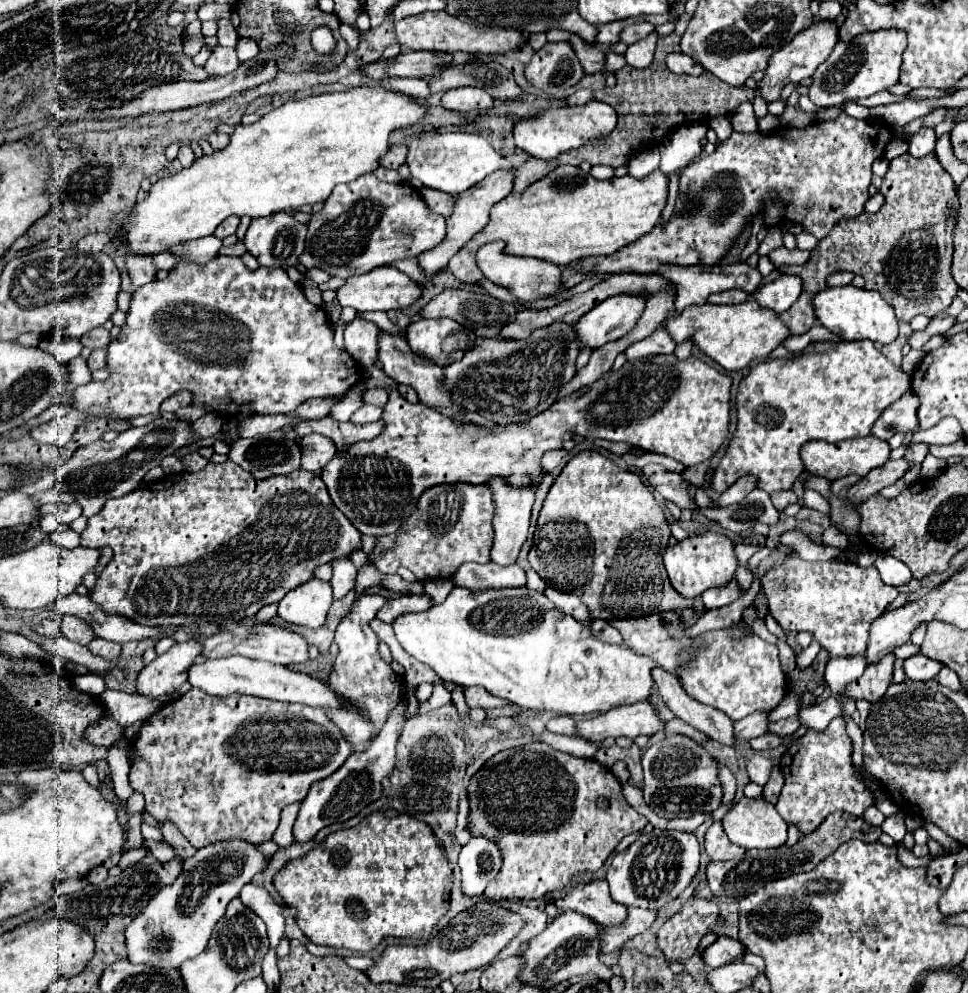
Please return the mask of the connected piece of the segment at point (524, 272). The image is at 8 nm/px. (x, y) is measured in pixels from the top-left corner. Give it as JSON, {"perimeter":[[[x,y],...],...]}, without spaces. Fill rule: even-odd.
{"perimeter":[[[502,242],[484,244],[478,250],[476,260],[478,260],[478,268],[486,274],[488,280],[492,280],[498,286],[508,288],[514,296],[522,300],[548,298],[548,296],[556,296],[564,292],[560,290],[560,268],[558,266],[550,266],[548,262],[538,262],[536,258],[506,258],[506,254],[502,254]]]}

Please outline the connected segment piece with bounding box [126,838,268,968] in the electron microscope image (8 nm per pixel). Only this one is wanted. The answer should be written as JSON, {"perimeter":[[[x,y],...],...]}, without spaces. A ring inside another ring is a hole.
{"perimeter":[[[230,840],[230,842],[216,842],[202,850],[198,850],[192,858],[182,862],[182,874],[176,878],[172,886],[162,888],[148,906],[134,918],[134,922],[126,928],[126,950],[128,960],[132,964],[150,964],[156,968],[180,968],[182,962],[198,956],[212,934],[212,926],[222,918],[228,902],[240,894],[242,886],[248,884],[256,874],[260,874],[266,868],[268,860],[254,848],[254,844],[246,840]]]}

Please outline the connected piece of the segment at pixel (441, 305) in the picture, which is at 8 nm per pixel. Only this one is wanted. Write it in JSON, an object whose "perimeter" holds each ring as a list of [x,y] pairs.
{"perimeter":[[[444,290],[436,298],[432,298],[420,312],[422,318],[452,318],[482,338],[496,338],[498,330],[502,330],[502,326],[506,326],[506,322],[510,322],[514,314],[516,308],[500,302],[498,298],[492,298],[488,292],[482,290]]]}

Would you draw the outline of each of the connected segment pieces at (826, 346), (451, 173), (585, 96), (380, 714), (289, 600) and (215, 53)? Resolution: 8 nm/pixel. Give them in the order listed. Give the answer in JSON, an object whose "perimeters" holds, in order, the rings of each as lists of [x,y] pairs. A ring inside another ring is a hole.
{"perimeters":[[[[822,342],[816,348],[808,348],[794,358],[774,358],[768,362],[760,362],[750,368],[750,372],[742,378],[736,394],[738,408],[738,426],[732,442],[728,444],[726,456],[718,464],[712,476],[712,486],[718,492],[724,492],[730,484],[734,484],[744,474],[754,474],[758,478],[758,486],[766,492],[774,490],[790,490],[794,480],[804,472],[800,460],[802,444],[810,440],[826,440],[840,442],[848,438],[868,436],[878,414],[882,414],[892,402],[896,402],[904,392],[910,390],[910,376],[890,362],[874,342]]],[[[424,132],[418,138],[412,140],[408,146],[406,164],[410,168],[410,174],[420,180],[424,186],[442,190],[448,194],[458,196],[460,192],[468,190],[470,186],[478,184],[482,178],[486,178],[496,168],[500,170],[514,170],[512,162],[498,154],[482,136],[478,134],[462,134],[462,132]]],[[[576,90],[576,92],[570,94],[564,102],[566,102],[566,104],[584,104],[584,102],[590,100],[590,98],[594,98],[594,92],[592,92],[592,90]]],[[[360,596],[352,612],[338,624],[336,628],[336,644],[338,656],[332,664],[332,672],[326,678],[326,684],[334,694],[344,702],[342,708],[326,708],[326,716],[340,728],[344,738],[352,744],[354,752],[364,752],[366,744],[370,744],[382,730],[388,720],[388,714],[404,700],[406,684],[404,678],[398,676],[386,660],[378,654],[378,636],[370,630],[368,622],[376,616],[376,612],[384,606],[386,598],[382,596]],[[362,710],[366,714],[362,714]]],[[[318,578],[306,582],[306,586],[298,586],[298,590],[290,590],[286,598],[278,602],[276,616],[284,622],[320,628],[326,622],[326,614],[332,606],[330,584]]],[[[216,46],[210,54],[210,58],[206,60],[204,68],[210,76],[222,76],[222,74],[230,74],[240,66],[240,60],[236,56],[234,48],[224,48],[224,46]]]]}

